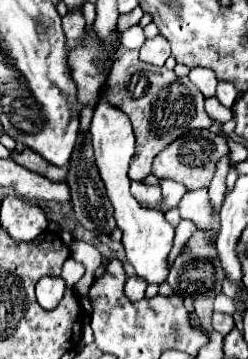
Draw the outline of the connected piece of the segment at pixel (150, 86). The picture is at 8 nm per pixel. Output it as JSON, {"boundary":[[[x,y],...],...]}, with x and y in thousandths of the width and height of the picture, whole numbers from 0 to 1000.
{"boundary":[[[496,139],[488,162],[472,162],[448,184],[431,217],[431,284],[480,306],[496,306],[528,345],[552,384],[552,423],[528,446],[520,496],[577,507],[609,485],[617,440],[665,418],[706,384],[754,373],[754,362],[786,357],[851,357],[859,334],[835,323],[819,290],[827,273],[786,234],[754,212],[722,217],[698,195],[625,189],[577,178],[544,139]]]}

